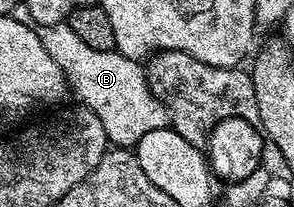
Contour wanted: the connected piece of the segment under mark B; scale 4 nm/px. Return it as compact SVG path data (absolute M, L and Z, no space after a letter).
M57 22L54 26L41 27L39 29L41 42L48 54L52 56L61 72L66 77L67 85L77 94L77 98L84 106L89 108L99 117L104 127L107 141L118 148L135 147L139 140L148 132L163 129L168 122L161 103L147 86L145 67L137 59L124 57L116 50L100 52L99 49L91 48L77 36L70 26L65 22Z

